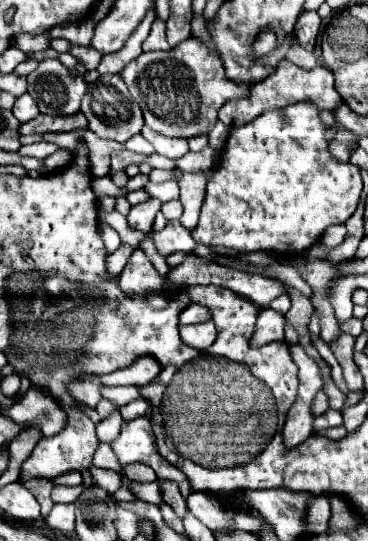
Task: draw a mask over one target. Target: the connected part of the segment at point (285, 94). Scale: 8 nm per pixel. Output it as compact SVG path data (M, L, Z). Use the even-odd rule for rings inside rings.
M285 59L283 63L279 63L279 67L275 69L275 73L271 73L267 79L251 85L247 97L227 101L219 109L219 121L223 121L227 127L241 127L243 123L253 121L263 111L279 109L279 107L291 105L295 101L307 101L307 99L311 99L313 103L317 103L319 109L335 109L337 105L343 103L343 99L339 97L339 93L333 87L333 75L331 75L331 71L327 67L317 65L315 69L307 71L307 69L301 69L301 67L297 67L297 65L293 65L291 61Z

